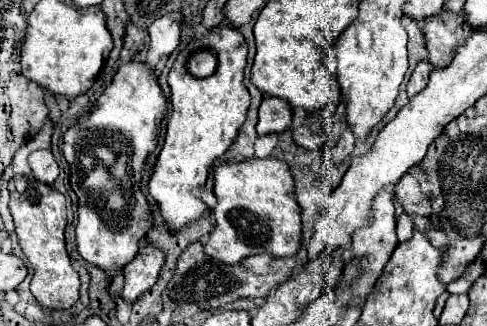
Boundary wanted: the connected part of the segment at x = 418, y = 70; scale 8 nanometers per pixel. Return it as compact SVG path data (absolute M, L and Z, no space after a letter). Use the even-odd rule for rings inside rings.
M428 60L418 62L418 66L414 68L414 72L412 72L410 80L408 80L408 88L406 88L406 92L408 92L410 98L412 98L414 94L418 94L418 92L428 84L428 74L430 74L430 70L432 70L432 66L430 66Z

